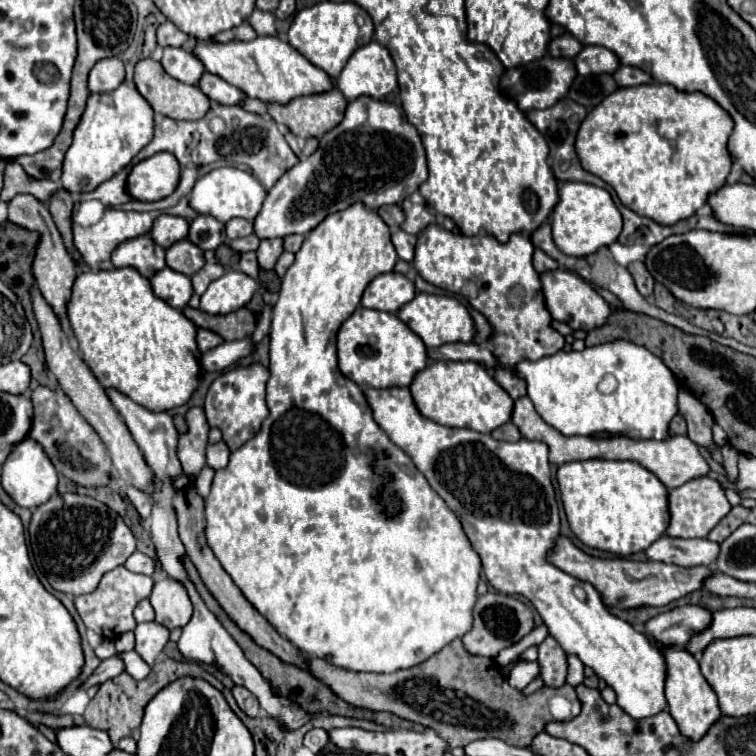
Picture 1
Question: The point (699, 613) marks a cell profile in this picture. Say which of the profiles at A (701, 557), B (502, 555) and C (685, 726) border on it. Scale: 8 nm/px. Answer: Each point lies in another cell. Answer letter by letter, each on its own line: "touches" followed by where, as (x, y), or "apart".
A: apart
B: touches (645, 633)
C: touches (673, 645)

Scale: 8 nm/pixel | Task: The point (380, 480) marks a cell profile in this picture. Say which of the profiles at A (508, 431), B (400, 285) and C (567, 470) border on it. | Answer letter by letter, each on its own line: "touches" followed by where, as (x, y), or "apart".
A: apart
B: touches (370, 282)
C: apart

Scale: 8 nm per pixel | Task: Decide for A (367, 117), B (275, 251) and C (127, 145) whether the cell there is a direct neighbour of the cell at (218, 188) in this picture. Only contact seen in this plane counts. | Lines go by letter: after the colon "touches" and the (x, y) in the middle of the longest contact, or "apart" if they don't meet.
A: touches (261, 205)
B: apart
C: apart

